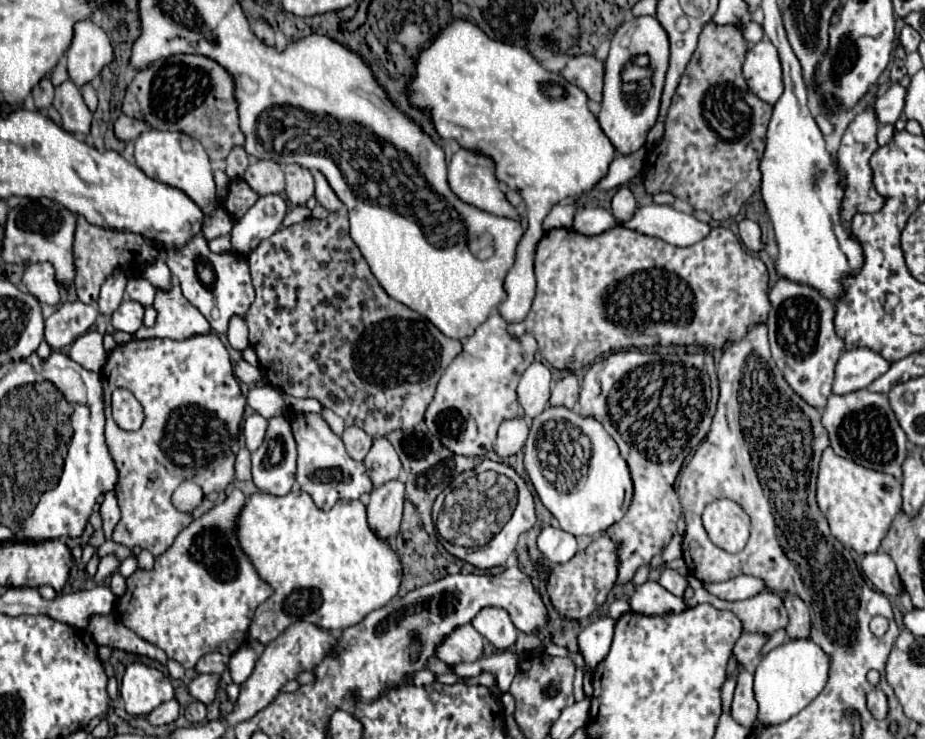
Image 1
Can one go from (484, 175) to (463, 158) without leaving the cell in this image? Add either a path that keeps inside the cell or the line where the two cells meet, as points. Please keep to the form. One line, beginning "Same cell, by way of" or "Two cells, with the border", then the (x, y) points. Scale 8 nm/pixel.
Same cell, by way of (469, 168)

